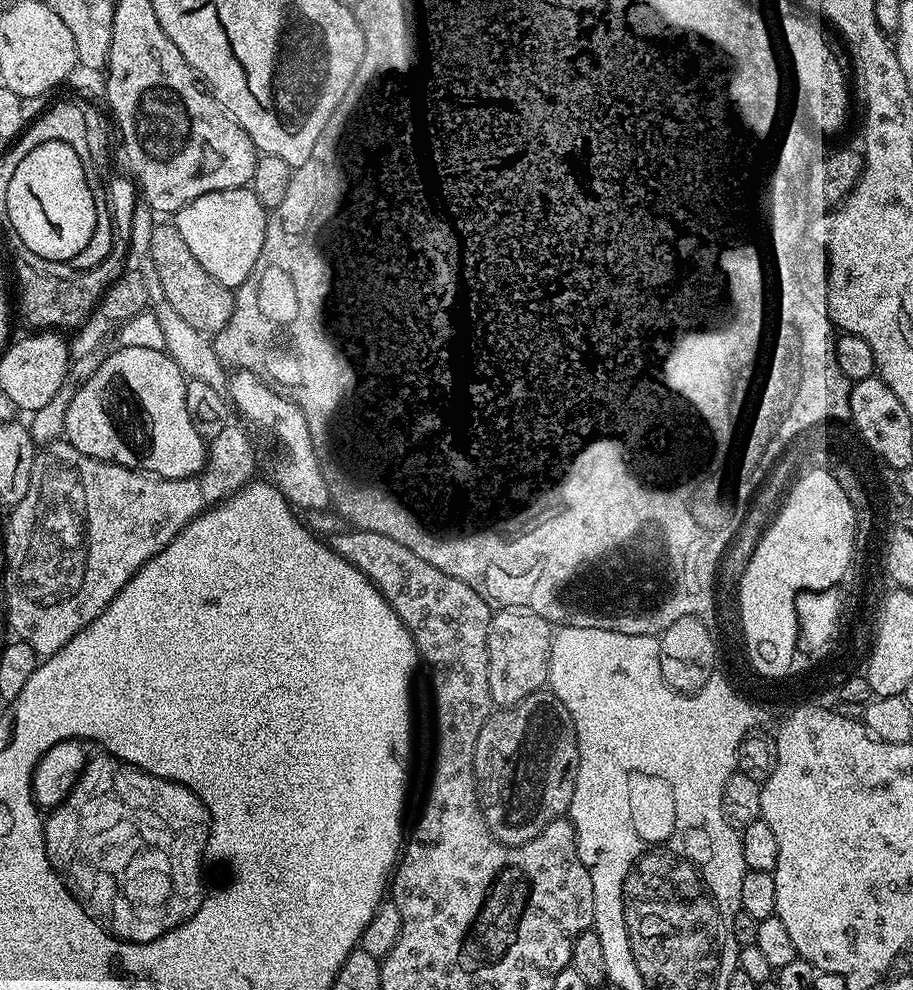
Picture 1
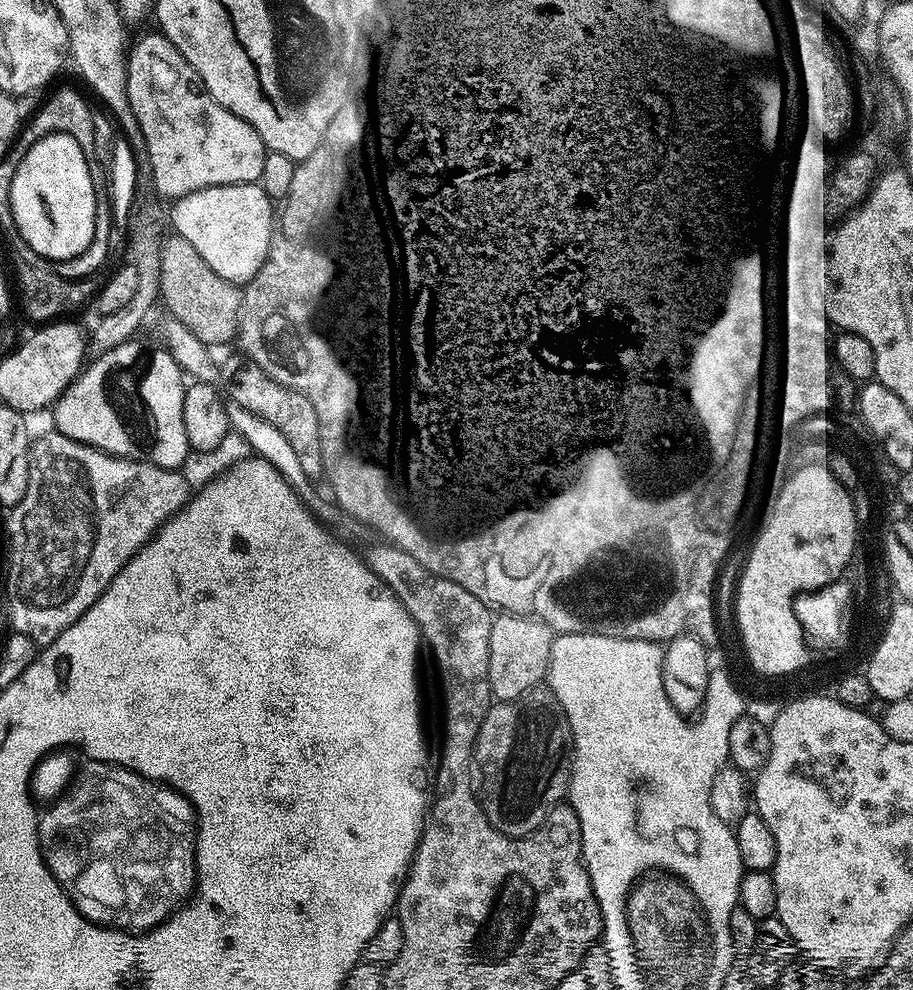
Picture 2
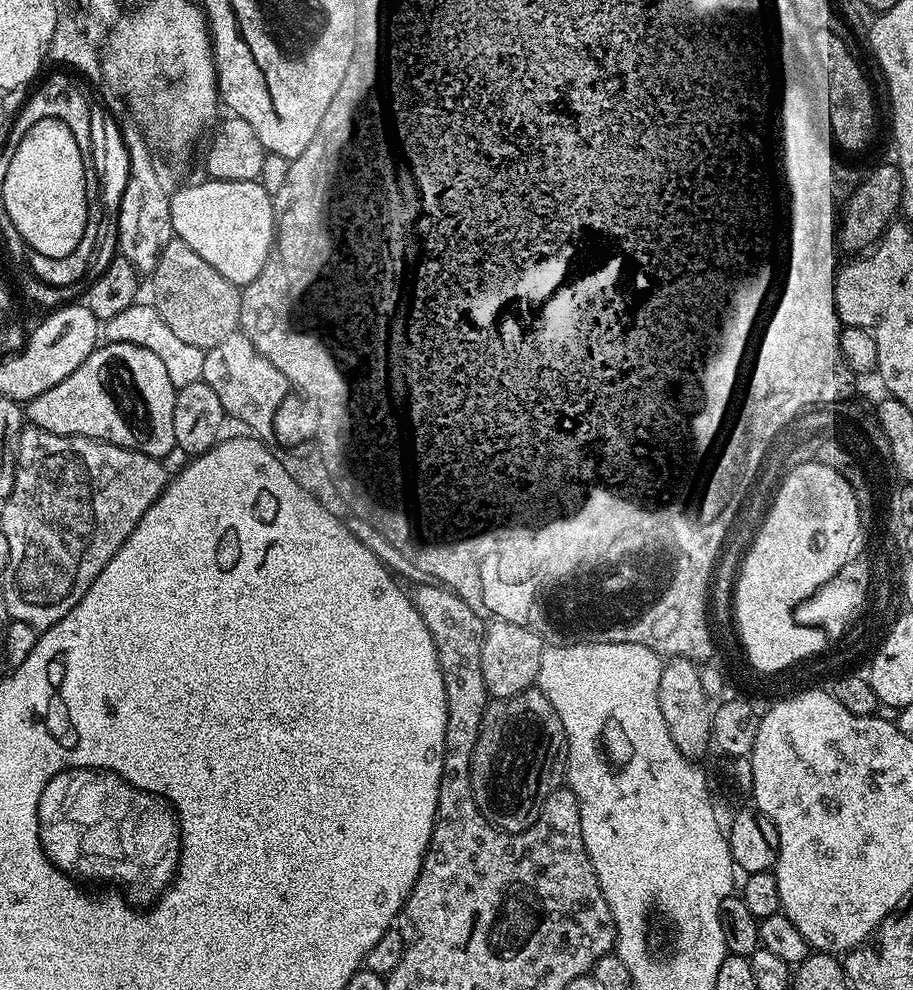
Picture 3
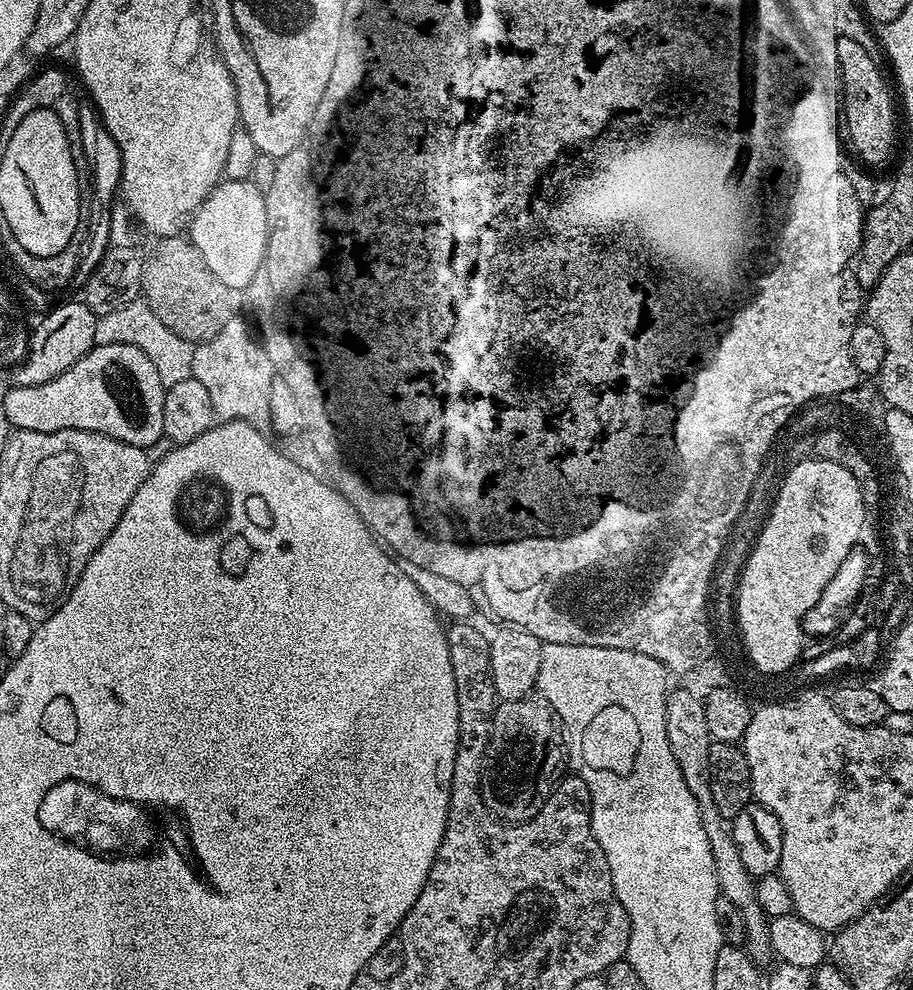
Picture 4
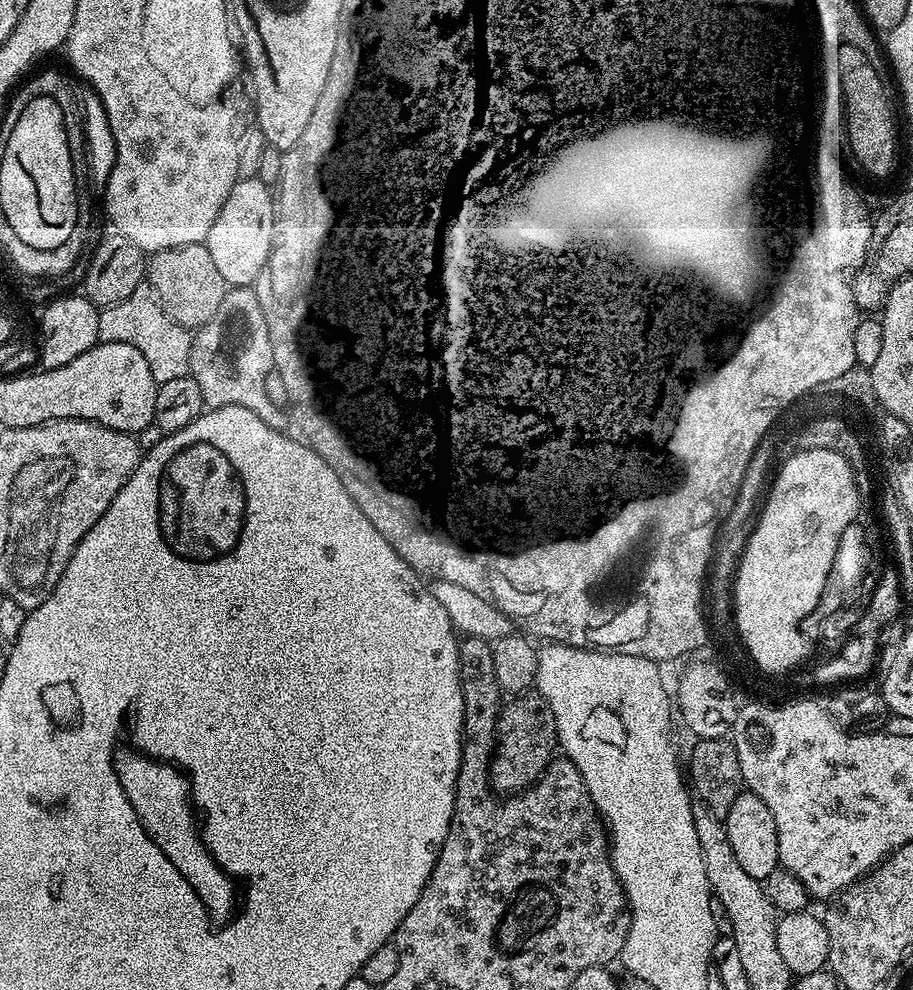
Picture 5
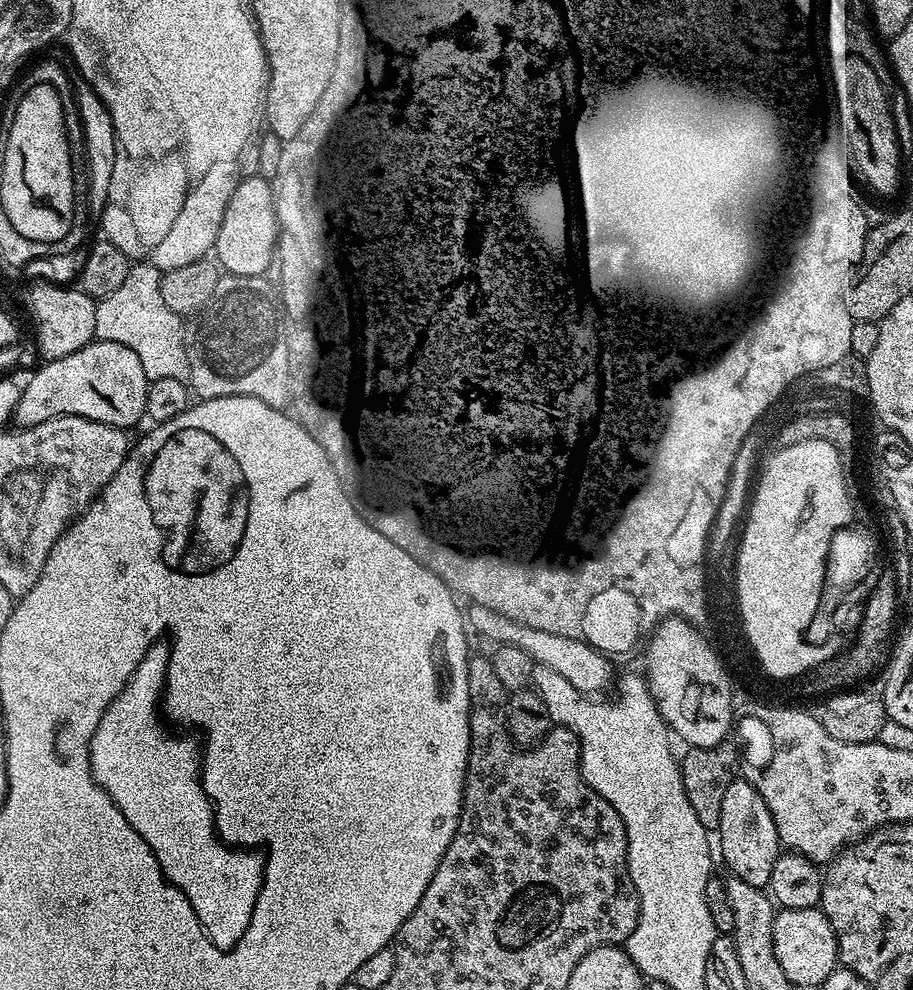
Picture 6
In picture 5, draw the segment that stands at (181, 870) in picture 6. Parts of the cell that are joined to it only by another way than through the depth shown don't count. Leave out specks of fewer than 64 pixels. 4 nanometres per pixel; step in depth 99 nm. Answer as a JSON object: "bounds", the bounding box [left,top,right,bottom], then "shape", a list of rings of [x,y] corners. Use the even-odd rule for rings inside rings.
{"bounds":[114,751,238,922],"shape":[[[117,751],[114,759],[116,777],[118,782],[122,782],[122,790],[130,806],[134,806],[140,825],[156,843],[158,850],[162,850],[162,854],[166,854],[166,858],[174,862],[182,878],[190,882],[190,886],[208,911],[208,919],[213,922],[227,921],[237,911],[238,888],[232,877],[216,865],[216,859],[204,846],[201,833],[198,831],[198,820],[194,815],[189,777],[173,765],[132,752]]]}

